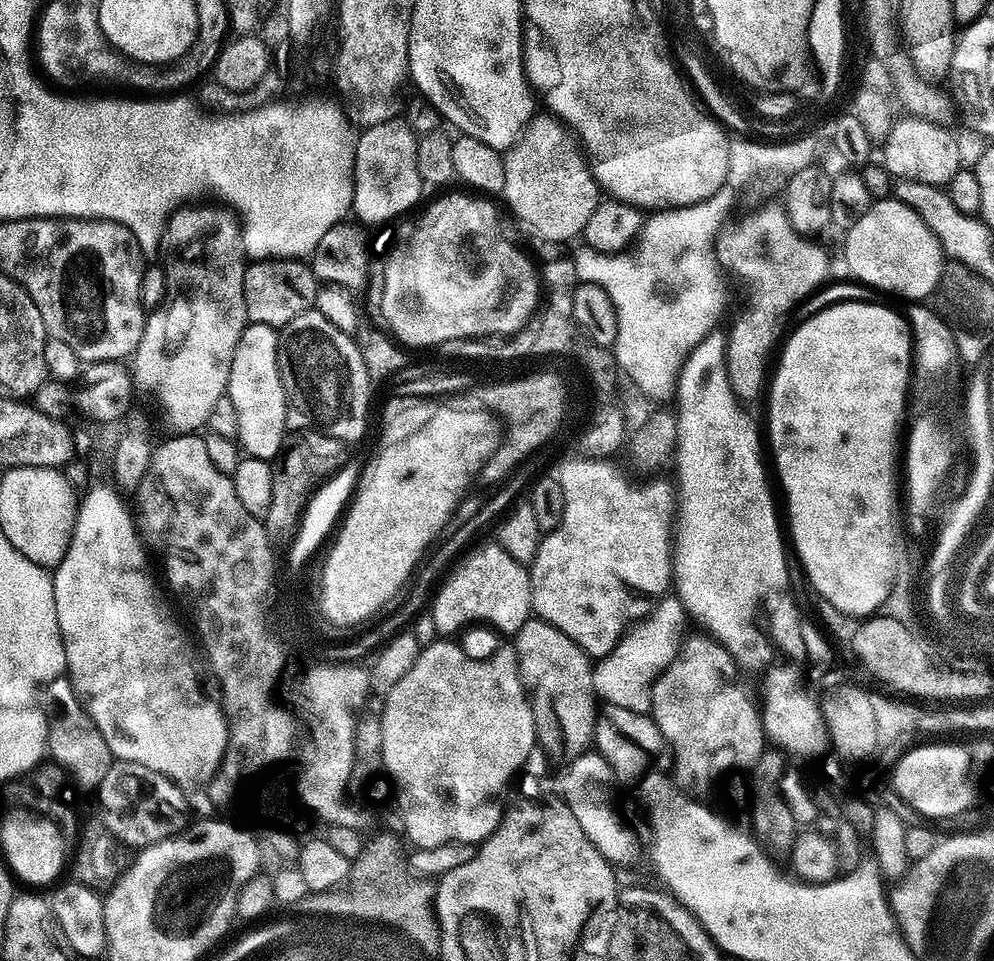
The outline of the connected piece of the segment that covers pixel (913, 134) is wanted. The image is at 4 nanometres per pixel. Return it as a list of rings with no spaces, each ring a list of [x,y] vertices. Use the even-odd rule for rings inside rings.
[[[901,115],[893,119],[889,136],[882,145],[882,163],[888,175],[899,180],[913,180],[947,186],[954,174],[962,167],[960,144],[952,137],[952,128],[935,124],[917,116]]]

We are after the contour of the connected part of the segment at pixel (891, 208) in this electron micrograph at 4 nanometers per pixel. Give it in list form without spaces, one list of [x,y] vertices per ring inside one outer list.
[[[880,198],[873,202],[857,221],[843,233],[844,260],[852,271],[853,281],[875,288],[877,293],[893,292],[896,296],[905,296],[908,302],[924,302],[932,291],[937,291],[946,271],[946,257],[938,238],[922,222],[922,218],[910,206],[895,198]]]

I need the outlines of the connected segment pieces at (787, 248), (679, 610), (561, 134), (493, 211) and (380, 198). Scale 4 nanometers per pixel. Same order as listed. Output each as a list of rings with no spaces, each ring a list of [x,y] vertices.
[[[783,203],[764,204],[753,216],[748,216],[745,220],[734,220],[725,223],[716,236],[716,261],[729,277],[737,276],[748,291],[748,301],[745,302],[744,309],[737,314],[732,329],[727,329],[725,346],[725,370],[728,371],[729,384],[737,399],[746,402],[754,399],[760,391],[760,395],[765,391],[766,373],[769,371],[768,359],[771,356],[773,359],[774,349],[785,335],[784,323],[787,322],[788,316],[790,320],[796,305],[802,303],[829,279],[828,252],[822,245],[815,244],[815,239],[800,235],[794,230],[794,226],[790,226],[790,218],[784,213]]]
[[[676,598],[668,599],[661,599],[644,619],[637,620],[635,624],[629,627],[623,638],[618,642],[618,646],[614,646],[614,650],[610,650],[610,654],[601,656],[595,661],[592,685],[597,697],[604,704],[626,706],[626,710],[634,710],[635,712],[647,713],[649,711],[652,703],[652,685],[663,672],[673,667],[674,661],[682,648],[680,631],[684,628],[684,620],[686,621],[685,609]]]
[[[537,114],[524,128],[524,133],[503,153],[506,182],[502,199],[524,224],[529,224],[544,240],[572,240],[581,235],[590,222],[590,214],[600,205],[602,189],[573,133],[551,114]]]
[[[452,192],[449,196],[440,196],[404,233],[400,241],[388,252],[384,260],[384,281],[380,284],[380,316],[383,327],[401,345],[412,348],[432,348],[435,344],[447,346],[454,339],[466,340],[477,337],[503,337],[507,338],[520,331],[528,323],[532,313],[536,311],[542,300],[542,280],[538,275],[538,268],[532,265],[532,260],[504,233],[500,225],[500,212],[491,204],[491,199],[480,194],[468,194],[463,196],[460,192]]]
[[[404,118],[378,122],[378,126],[370,126],[357,135],[350,212],[361,225],[384,224],[419,202],[422,181],[418,174],[417,139],[416,131]]]

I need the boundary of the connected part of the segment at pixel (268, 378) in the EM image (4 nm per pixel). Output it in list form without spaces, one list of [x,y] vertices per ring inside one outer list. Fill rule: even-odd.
[[[249,323],[242,338],[238,338],[238,350],[234,350],[234,362],[230,362],[230,378],[226,395],[234,402],[238,414],[236,440],[247,455],[259,460],[273,461],[289,431],[286,410],[286,394],[278,370],[277,329]]]

